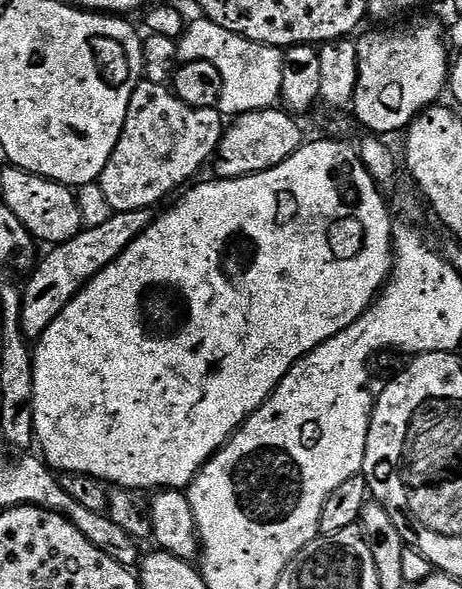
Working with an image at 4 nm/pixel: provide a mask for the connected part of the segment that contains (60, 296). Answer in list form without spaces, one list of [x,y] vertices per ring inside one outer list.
[[[148,209],[114,212],[109,221],[105,221],[105,225],[87,227],[71,240],[54,244],[48,250],[51,252],[34,264],[27,287],[25,283],[23,309],[19,322],[27,340],[37,341],[41,338],[47,326],[63,312],[65,305],[73,301],[73,297],[84,285],[93,277],[97,277],[97,273],[101,273],[110,263],[117,261],[117,257],[121,257],[121,253],[125,253],[125,249],[129,249],[129,245],[151,227],[153,222],[151,214]]]

